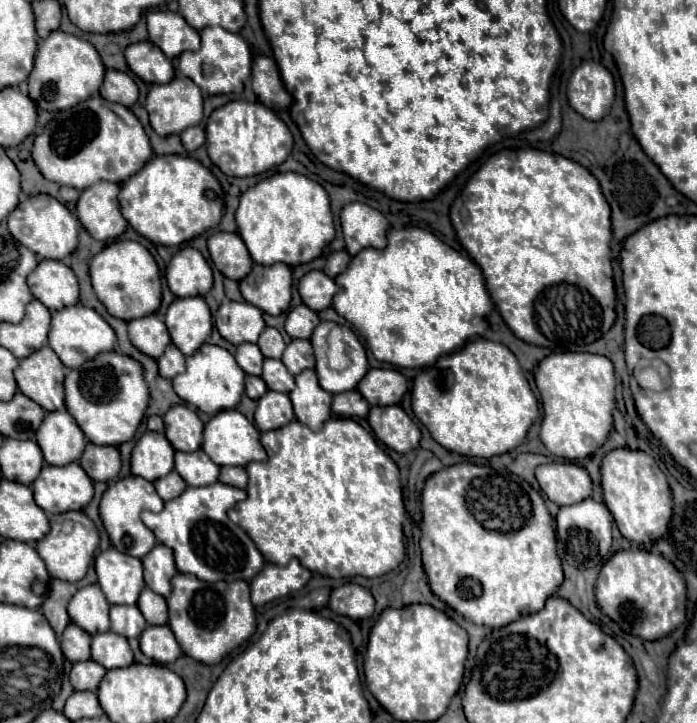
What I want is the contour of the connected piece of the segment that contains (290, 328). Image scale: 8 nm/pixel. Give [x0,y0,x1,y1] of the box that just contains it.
[285,304,319,338]

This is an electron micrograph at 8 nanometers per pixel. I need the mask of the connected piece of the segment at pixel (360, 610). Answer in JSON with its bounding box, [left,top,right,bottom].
[329,584,375,620]

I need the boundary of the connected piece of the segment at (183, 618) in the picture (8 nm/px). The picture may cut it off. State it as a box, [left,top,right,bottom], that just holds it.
[167,574,255,664]

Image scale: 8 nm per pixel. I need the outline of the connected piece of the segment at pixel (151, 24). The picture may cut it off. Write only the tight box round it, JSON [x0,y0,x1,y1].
[147,10,199,58]

